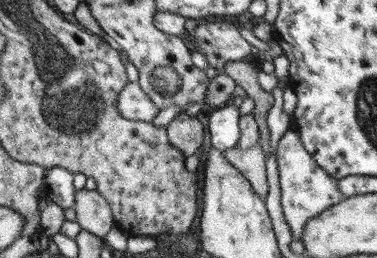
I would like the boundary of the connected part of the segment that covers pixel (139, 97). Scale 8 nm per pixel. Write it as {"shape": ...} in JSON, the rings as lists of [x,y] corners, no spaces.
{"shape":[[[138,82],[128,83],[119,92],[116,107],[121,117],[143,123],[152,123],[160,112],[160,108],[143,93]]]}

